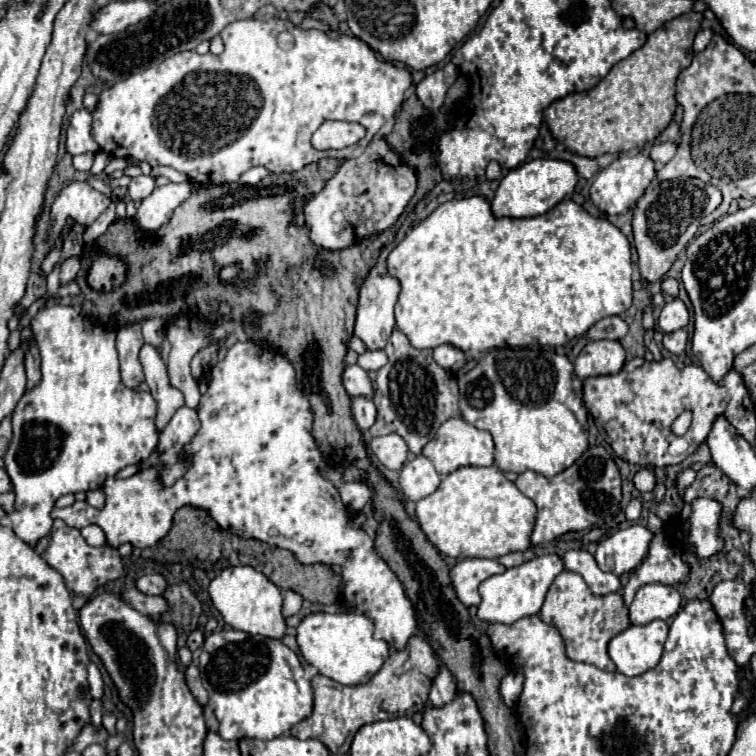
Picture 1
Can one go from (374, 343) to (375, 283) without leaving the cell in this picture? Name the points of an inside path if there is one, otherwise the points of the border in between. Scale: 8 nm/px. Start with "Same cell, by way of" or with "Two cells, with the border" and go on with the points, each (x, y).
Same cell, by way of (376, 336), (387, 294)

